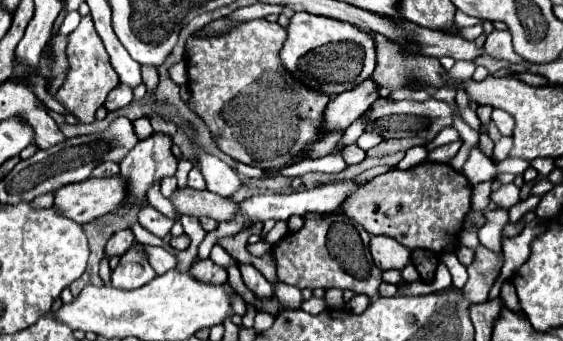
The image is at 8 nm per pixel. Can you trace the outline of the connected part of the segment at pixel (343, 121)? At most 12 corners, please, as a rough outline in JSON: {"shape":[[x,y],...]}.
{"shape":[[376,82],[338,94],[324,112],[328,130],[348,128],[380,96]]}

